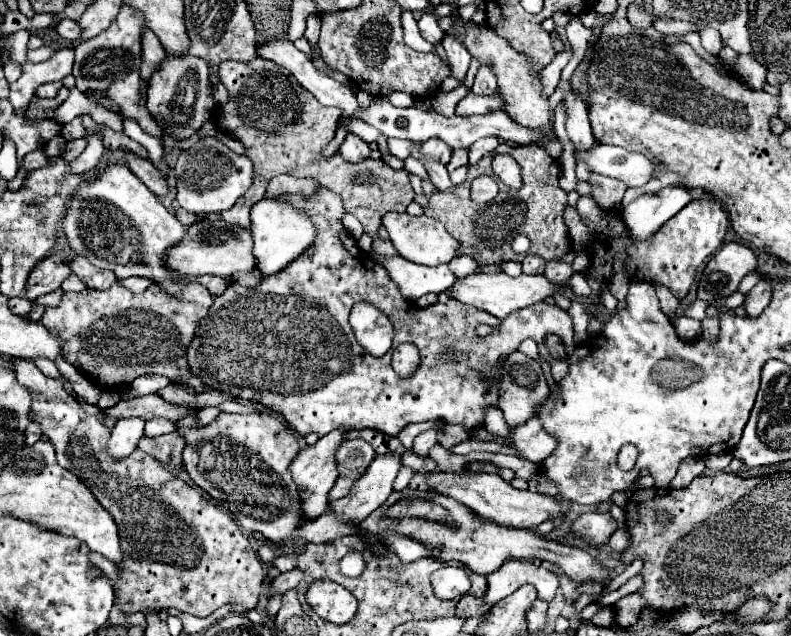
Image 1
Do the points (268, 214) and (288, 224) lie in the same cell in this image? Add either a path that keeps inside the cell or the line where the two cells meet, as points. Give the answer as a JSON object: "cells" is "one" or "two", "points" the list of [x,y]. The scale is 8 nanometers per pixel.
{"cells":"one","points":[[278,220]]}

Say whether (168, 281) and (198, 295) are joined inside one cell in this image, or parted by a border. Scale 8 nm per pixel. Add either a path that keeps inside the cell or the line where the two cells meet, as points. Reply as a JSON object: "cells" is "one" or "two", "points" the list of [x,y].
{"cells":"two","points":[[153,283],[157,284],[162,289],[162,292],[168,294],[169,297],[179,299],[183,298],[183,293],[185,292],[185,289],[192,284]]}

